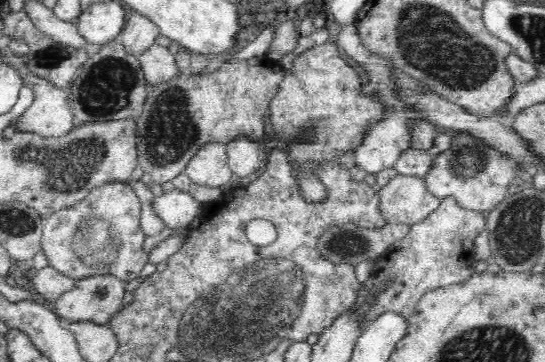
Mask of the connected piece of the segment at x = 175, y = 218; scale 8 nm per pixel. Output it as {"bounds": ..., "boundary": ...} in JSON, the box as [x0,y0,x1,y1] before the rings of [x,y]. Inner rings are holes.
{"bounds":[153,189,203,232],"boundary":[[[177,189],[157,196],[153,202],[155,211],[165,221],[166,230],[170,232],[187,228],[193,218],[202,212],[203,206],[189,192]]]}

